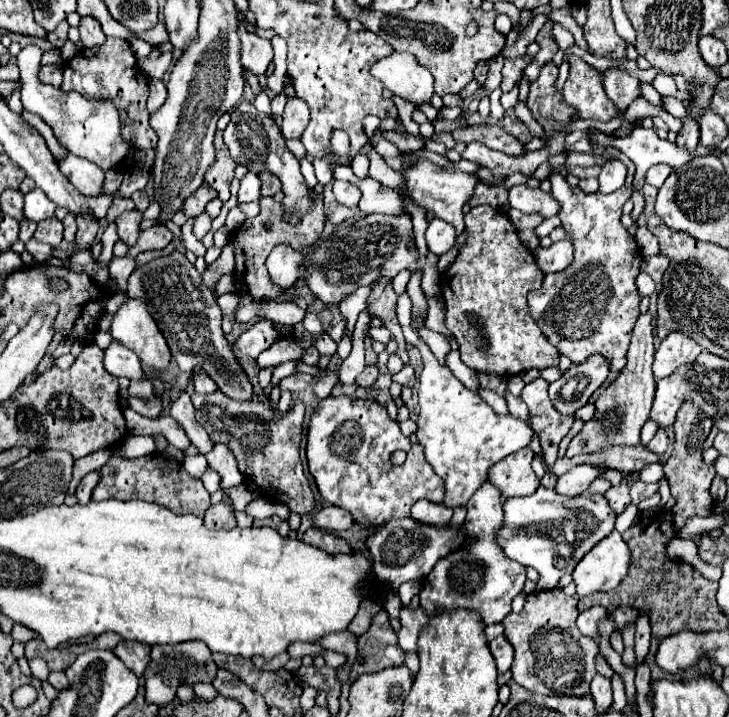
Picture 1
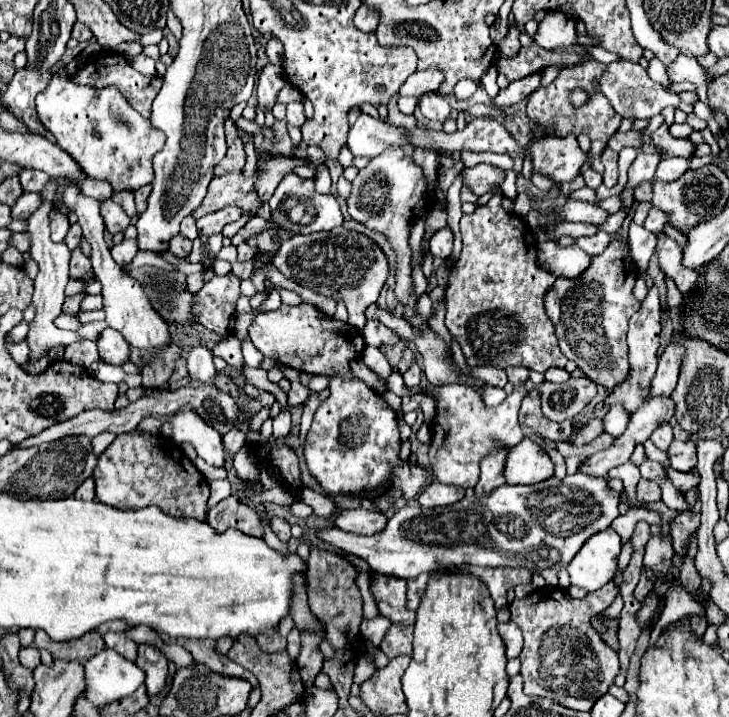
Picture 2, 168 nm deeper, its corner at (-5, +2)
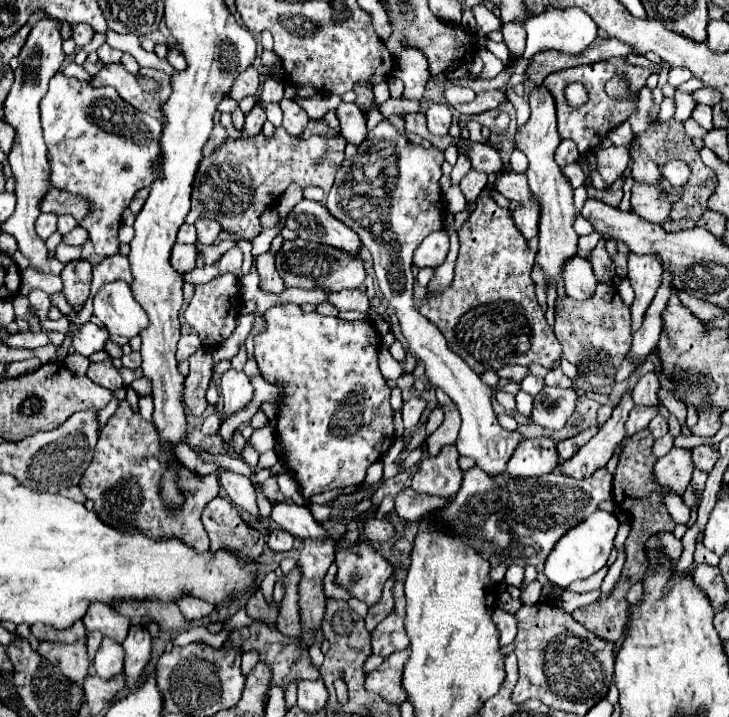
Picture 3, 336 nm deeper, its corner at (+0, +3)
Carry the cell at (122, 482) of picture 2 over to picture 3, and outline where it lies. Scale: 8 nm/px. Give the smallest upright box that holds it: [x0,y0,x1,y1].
[80,400,218,552]

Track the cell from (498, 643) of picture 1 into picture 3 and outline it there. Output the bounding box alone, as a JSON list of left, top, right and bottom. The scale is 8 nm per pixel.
[492,608,516,646]

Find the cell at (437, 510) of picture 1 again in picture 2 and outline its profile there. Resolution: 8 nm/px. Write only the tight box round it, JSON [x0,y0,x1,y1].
[417,481,465,507]

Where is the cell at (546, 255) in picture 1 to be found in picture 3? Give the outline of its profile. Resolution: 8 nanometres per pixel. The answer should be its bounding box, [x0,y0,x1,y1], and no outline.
[560,254,596,300]

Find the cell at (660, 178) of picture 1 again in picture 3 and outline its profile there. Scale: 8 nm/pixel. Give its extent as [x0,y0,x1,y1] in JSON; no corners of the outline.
[662,160,690,186]

